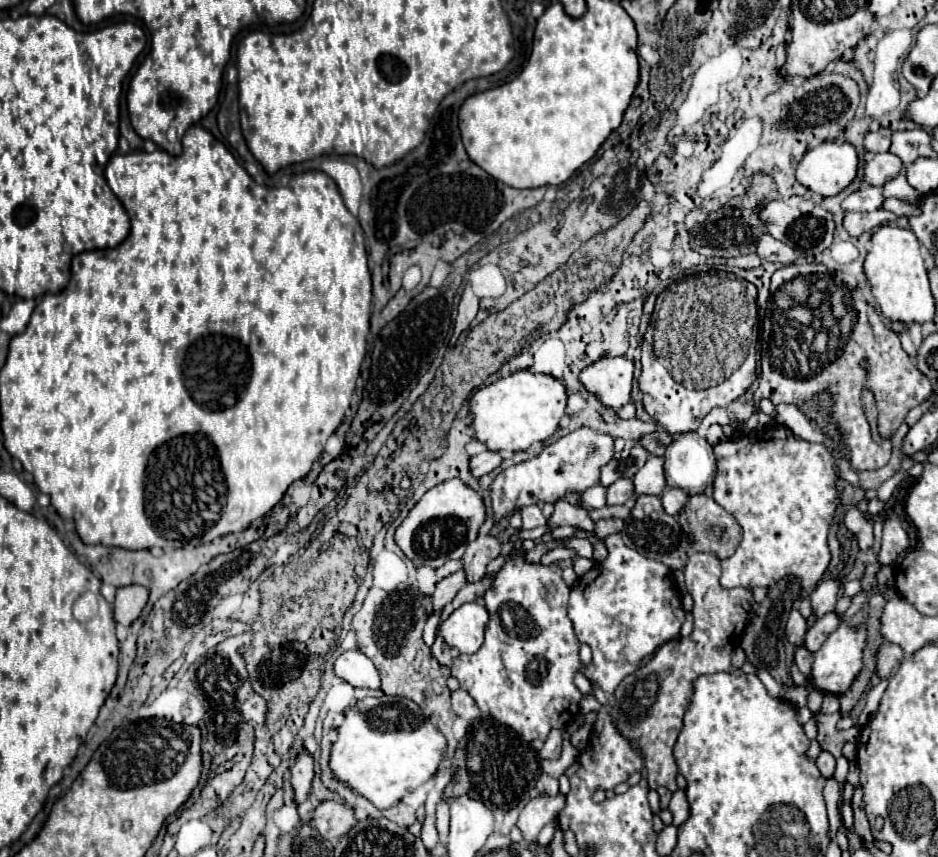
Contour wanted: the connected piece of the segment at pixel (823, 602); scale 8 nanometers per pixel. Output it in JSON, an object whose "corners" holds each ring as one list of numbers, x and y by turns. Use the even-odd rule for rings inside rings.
{"corners":[[824,579,818,583,816,591,810,595,812,601,812,615,808,617,808,627,814,623,814,619,820,619,826,613,834,611,834,605,838,601,838,581]]}

